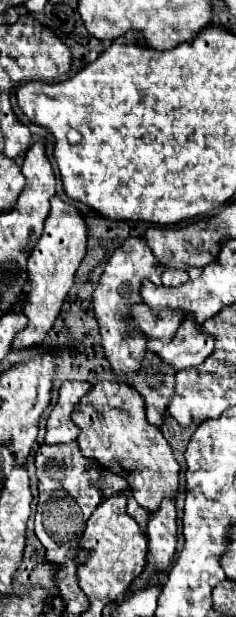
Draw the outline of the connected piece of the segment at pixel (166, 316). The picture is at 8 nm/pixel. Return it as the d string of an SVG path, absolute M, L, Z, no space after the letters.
M142 303L130 309L130 317L138 321L136 329L146 333L150 339L162 339L164 343L174 337L182 321L182 313L150 313L150 309L146 309Z

